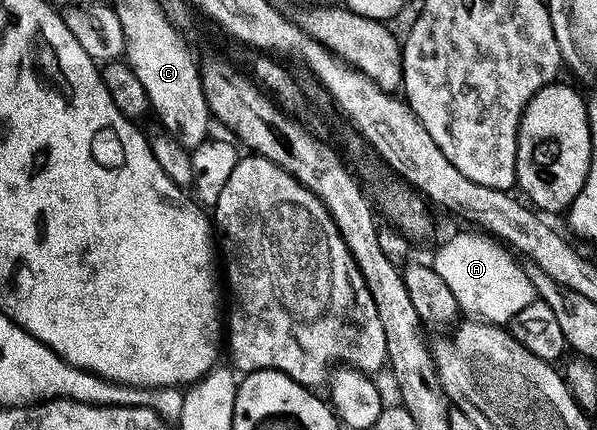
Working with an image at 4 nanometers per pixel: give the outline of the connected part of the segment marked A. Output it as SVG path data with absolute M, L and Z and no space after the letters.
M468 232L472 233L460 233L450 238L437 251L436 258L430 261L432 270L450 291L454 291L454 299L458 299L461 310L469 318L503 326L534 299L532 284L523 268L519 264L516 266L517 258L503 244L479 232Z

